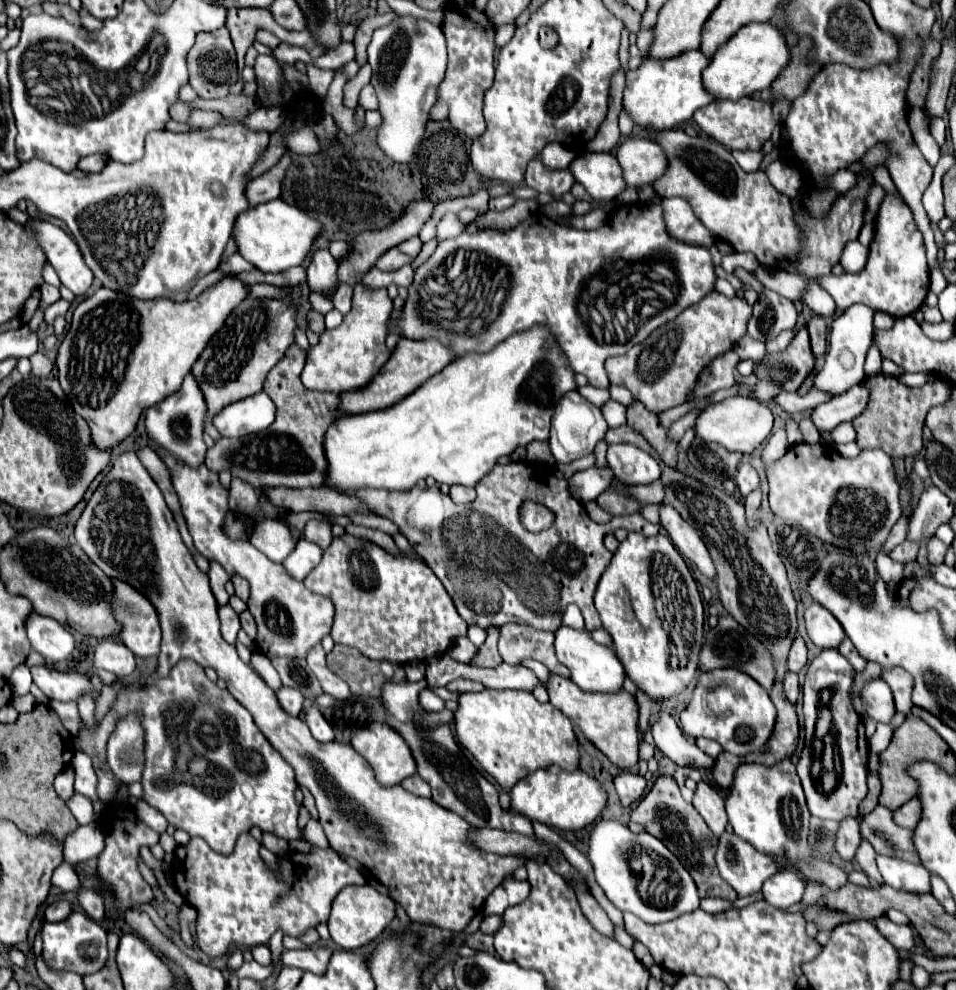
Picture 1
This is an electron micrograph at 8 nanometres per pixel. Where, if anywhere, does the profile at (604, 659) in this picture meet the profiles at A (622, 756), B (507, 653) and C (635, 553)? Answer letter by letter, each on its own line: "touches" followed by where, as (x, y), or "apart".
A: touches (592, 691)
B: touches (558, 659)
C: touches (619, 660)

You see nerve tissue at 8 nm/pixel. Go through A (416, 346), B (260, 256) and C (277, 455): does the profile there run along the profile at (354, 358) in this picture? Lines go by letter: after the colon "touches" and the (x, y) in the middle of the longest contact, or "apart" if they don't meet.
A: touches (372, 379)
B: apart
C: touches (313, 389)

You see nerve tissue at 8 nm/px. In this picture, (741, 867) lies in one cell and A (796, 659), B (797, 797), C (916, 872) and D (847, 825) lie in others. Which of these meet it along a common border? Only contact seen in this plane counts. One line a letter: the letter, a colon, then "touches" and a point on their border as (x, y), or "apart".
A: apart
B: touches (750, 843)
C: apart
D: apart

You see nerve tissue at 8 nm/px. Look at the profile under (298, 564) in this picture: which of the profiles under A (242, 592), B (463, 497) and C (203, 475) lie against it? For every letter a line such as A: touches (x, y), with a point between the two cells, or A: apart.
A: apart
B: apart
C: touches (291, 575)

